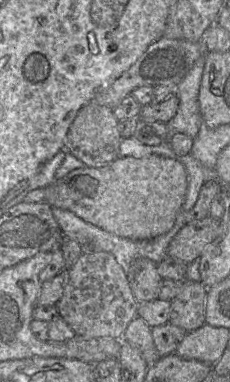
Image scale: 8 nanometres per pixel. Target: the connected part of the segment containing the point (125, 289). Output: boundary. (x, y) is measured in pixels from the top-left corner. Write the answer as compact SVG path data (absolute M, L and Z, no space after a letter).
M107 252L83 253L66 270L63 293L55 306L57 315L63 318L75 336L83 338L121 339L138 309L127 274Z

